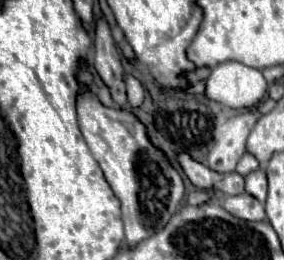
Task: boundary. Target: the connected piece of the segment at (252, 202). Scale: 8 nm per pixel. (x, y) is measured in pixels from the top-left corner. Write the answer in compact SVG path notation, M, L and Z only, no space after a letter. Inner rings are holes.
M248 193L226 197L222 201L222 207L228 213L232 213L234 217L238 217L238 219L246 219L246 221L262 221L262 219L266 219L264 205L256 197L248 195Z

